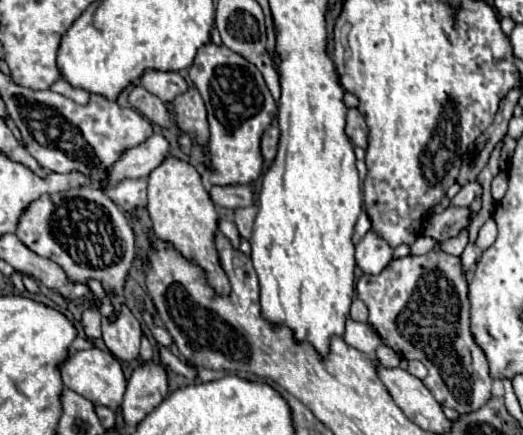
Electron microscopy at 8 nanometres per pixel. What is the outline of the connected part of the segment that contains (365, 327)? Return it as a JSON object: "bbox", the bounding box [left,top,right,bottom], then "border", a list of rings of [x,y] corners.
{"bbox":[343,316,381,356],"border":[[[347,316],[343,338],[345,338],[345,342],[349,342],[349,346],[365,352],[367,356],[373,356],[375,350],[381,346],[381,338],[369,328],[369,324],[355,322],[355,320],[351,320],[351,316]]]}

